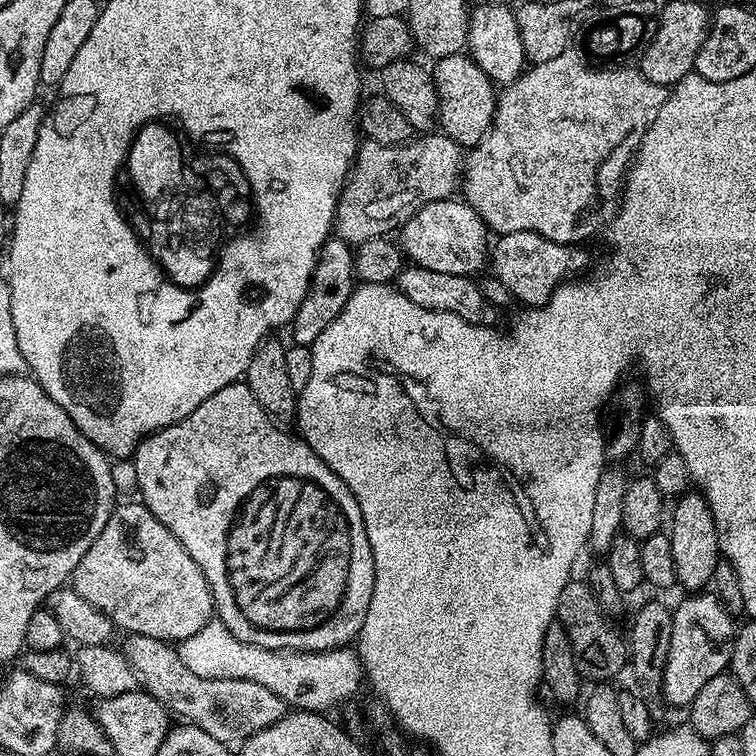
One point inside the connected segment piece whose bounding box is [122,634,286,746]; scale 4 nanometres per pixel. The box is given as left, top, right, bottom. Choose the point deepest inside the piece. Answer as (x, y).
(230, 709)

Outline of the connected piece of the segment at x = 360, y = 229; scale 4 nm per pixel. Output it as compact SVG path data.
M424 134L396 145L365 139L359 145L356 163L336 203L335 235L355 246L370 238L395 233L422 206L457 195L465 159L460 145L443 134Z

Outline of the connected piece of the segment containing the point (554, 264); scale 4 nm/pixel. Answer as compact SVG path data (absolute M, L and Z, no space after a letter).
M526 230L505 232L497 235L491 245L490 272L492 268L497 282L514 299L521 300L521 305L538 308L547 302L550 294L559 284L583 273L589 267L588 256L583 252L584 250L580 246L550 242L550 238L542 238L542 234L537 232Z

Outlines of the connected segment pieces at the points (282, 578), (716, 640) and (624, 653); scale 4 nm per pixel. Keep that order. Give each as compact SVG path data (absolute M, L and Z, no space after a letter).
M237 382L218 390L218 394L210 394L194 414L190 414L181 424L166 426L162 430L144 437L135 450L134 459L138 470L139 499L182 542L186 554L198 562L198 570L206 578L212 591L212 606L215 619L234 638L246 642L250 646L269 648L275 652L325 652L335 648L347 648L359 637L362 626L366 622L366 610L370 610L370 594L374 594L374 554L370 546L370 538L366 538L366 526L362 522L362 510L358 510L358 502L354 494L314 454L314 450L299 435L291 436L283 432L277 421L271 420L258 406L254 394L247 383Z
M704 590L699 594L688 594L680 605L675 605L672 614L672 633L670 634L670 654L664 667L664 683L662 693L664 700L674 707L691 706L694 698L698 698L698 690L710 682L710 678L721 675L732 663L732 651L738 631L737 621L720 604L720 599L711 591Z
M583 579L569 580L566 590L562 590L562 598L558 598L556 620L566 630L570 638L570 646L574 650L574 662L578 666L581 677L585 681L608 682L611 676L619 674L630 660L630 644L627 639L620 637L615 628L613 617L602 610L598 598L592 588Z

